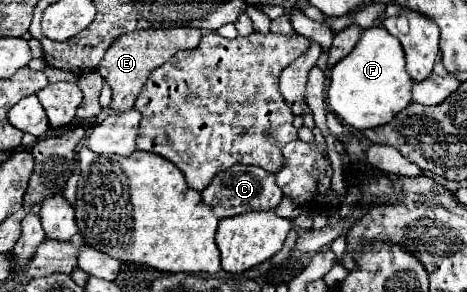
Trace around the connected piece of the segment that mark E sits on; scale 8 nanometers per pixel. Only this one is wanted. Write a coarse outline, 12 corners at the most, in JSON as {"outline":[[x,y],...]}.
{"outline":[[194,27],[120,35],[98,65],[114,111],[130,111],[148,75],[198,47]]}

